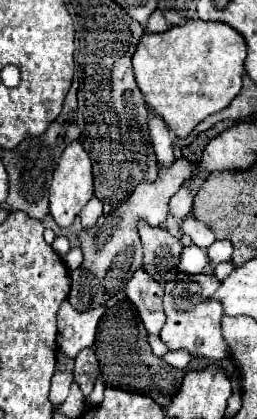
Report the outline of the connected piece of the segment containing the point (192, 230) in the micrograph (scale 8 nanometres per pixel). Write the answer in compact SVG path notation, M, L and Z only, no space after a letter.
M186 218L186 220L182 222L182 226L180 226L180 232L186 234L186 236L190 236L192 242L194 242L196 246L200 246L200 248L210 246L210 244L216 240L216 238L214 238L214 232L212 232L210 228L206 228L206 226L202 226L200 222L196 222L196 218Z

